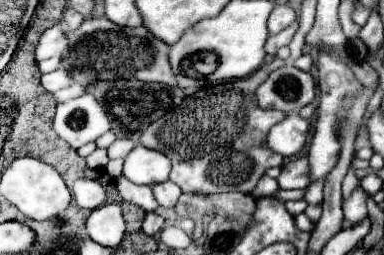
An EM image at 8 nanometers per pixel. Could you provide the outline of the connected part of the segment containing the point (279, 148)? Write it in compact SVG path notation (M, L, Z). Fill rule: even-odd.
M288 115L284 121L274 125L266 137L266 147L282 157L296 155L308 137L308 119L300 119L298 115Z

